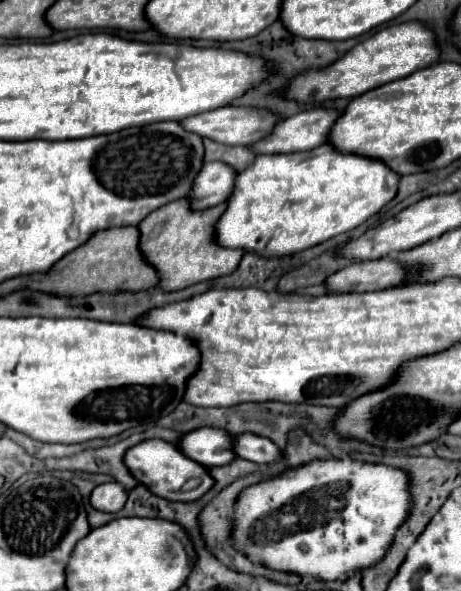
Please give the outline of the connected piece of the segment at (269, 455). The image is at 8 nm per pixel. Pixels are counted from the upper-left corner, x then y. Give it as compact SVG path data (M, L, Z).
M243 434L233 438L235 440L235 454L239 458L257 462L257 464L271 464L283 458L283 452L279 446L275 446L271 440L255 436L255 434Z

